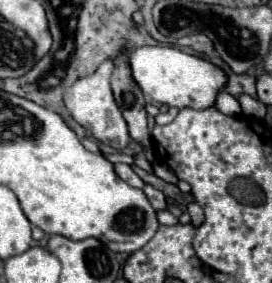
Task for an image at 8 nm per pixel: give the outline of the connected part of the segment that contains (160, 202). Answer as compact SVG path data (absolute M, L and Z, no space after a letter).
M145 185L143 191L145 191L145 195L147 195L147 199L149 199L149 203L153 205L155 211L163 211L163 209L167 209L165 195L163 195L159 189L155 189L155 187L151 187L151 185Z

